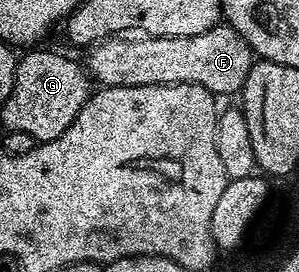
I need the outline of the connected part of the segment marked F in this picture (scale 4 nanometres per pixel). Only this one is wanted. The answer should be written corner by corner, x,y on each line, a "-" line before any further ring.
229,24
213,26
200,36
183,38
151,38
149,36
111,36
89,47
84,65
93,81
107,86
147,86
148,84
168,84
169,82
195,82
208,88
211,94
237,95
248,80
248,72
253,68
256,55

